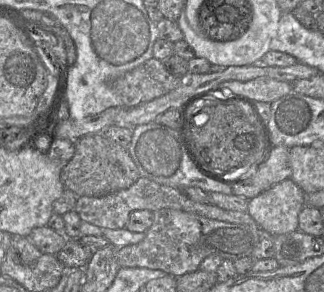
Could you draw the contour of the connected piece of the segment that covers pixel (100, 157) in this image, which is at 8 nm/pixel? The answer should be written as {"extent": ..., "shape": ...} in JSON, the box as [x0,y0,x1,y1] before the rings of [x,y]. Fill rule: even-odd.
{"extent":[61,134,140,197],"shape":[[[88,134],[75,141],[73,157],[62,167],[61,181],[65,189],[78,197],[100,197],[127,189],[140,177],[137,166],[127,149],[102,134]]]}

